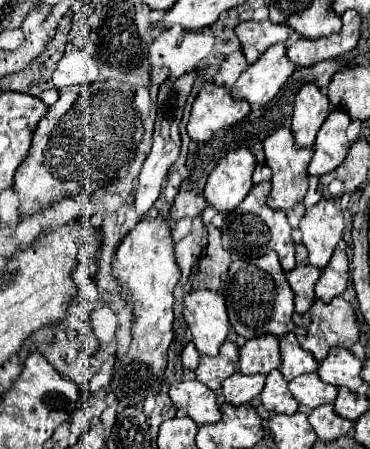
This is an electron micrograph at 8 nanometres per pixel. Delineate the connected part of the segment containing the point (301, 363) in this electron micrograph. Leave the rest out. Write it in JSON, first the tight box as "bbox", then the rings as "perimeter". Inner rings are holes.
{"bbox":[279,333,319,381],"perimeter":[[[293,333],[279,337],[279,351],[281,351],[279,371],[287,381],[295,379],[301,373],[317,371],[317,367],[319,367],[319,363],[313,359],[313,353],[301,349],[301,345]]]}

